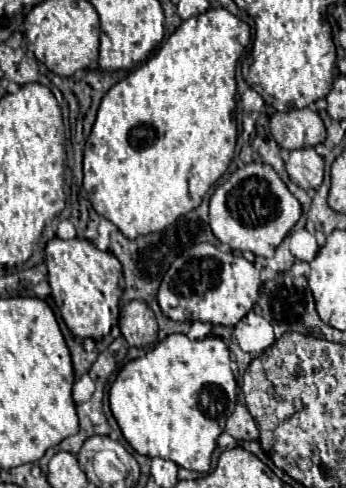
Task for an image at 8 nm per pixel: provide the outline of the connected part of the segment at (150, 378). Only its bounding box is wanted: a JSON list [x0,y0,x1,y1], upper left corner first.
[110,334,236,472]

